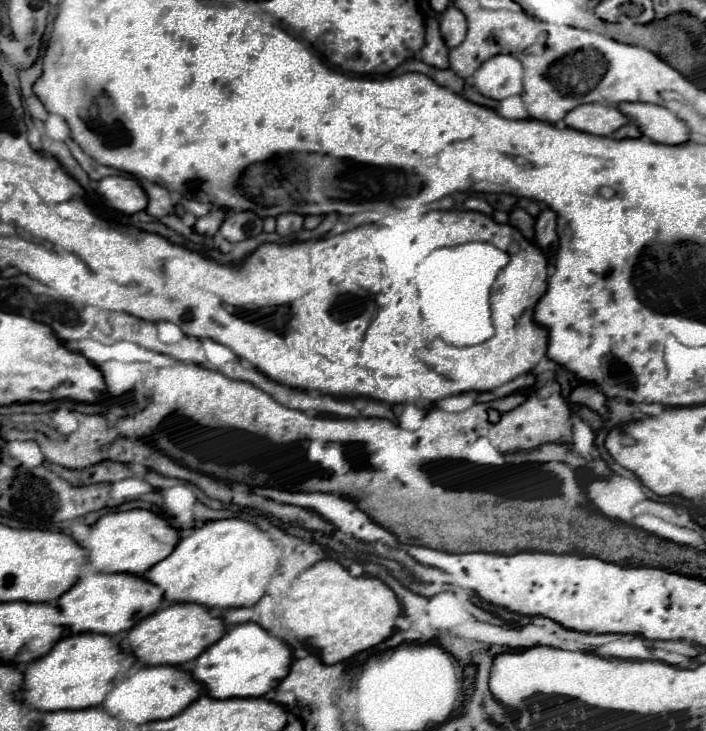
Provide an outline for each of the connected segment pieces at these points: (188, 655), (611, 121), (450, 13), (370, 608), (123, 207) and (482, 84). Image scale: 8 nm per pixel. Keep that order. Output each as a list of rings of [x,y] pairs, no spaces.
[[[178,602],[160,608],[154,614],[146,616],[142,622],[138,622],[122,638],[120,646],[122,650],[132,652],[142,664],[182,666],[190,660],[196,660],[206,648],[210,648],[210,644],[216,644],[224,634],[226,634],[224,620],[212,616],[206,606],[194,602]]]
[[[580,104],[564,116],[564,124],[568,128],[590,132],[594,136],[610,136],[626,122],[626,116],[608,104]]]
[[[448,6],[446,12],[440,14],[440,30],[448,48],[462,44],[462,40],[466,38],[466,16],[462,16],[458,8]]]
[[[330,558],[304,570],[292,584],[280,608],[286,626],[300,640],[314,646],[324,664],[344,662],[354,654],[382,644],[394,634],[396,620],[402,614],[396,594],[380,578],[350,576],[342,564]]]
[[[128,176],[102,178],[98,184],[98,192],[114,210],[124,214],[136,214],[148,206],[146,190],[140,186],[140,182]]]
[[[498,54],[486,60],[472,76],[474,88],[492,100],[504,100],[522,94],[522,62],[510,54]]]

